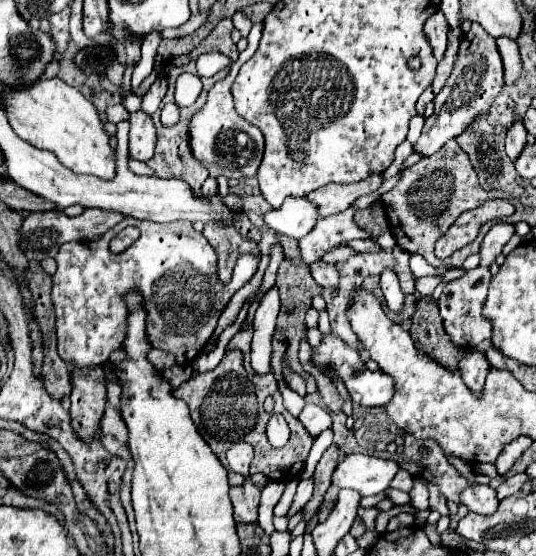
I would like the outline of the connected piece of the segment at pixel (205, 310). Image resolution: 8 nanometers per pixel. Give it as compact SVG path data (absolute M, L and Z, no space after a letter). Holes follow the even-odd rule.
M125 217L117 223L111 231L103 237L93 239L89 243L63 243L59 253L55 255L57 273L53 275L53 309L57 317L57 351L61 359L73 367L97 367L109 361L109 355L119 349L127 335L127 305L123 297L129 291L139 291L143 295L143 309L147 311L147 325L145 333L149 345L155 349L169 351L173 355L183 355L187 361L193 361L213 335L221 311L227 307L229 299L241 289L245 283L253 279L257 273L261 253L243 253L237 259L237 271L229 285L221 283L217 277L217 255L203 233L195 231L189 221L173 221L173 223L153 223L153 221L139 221L133 217ZM127 225L133 225L141 231L141 237L123 253L115 255L109 251L109 241Z

